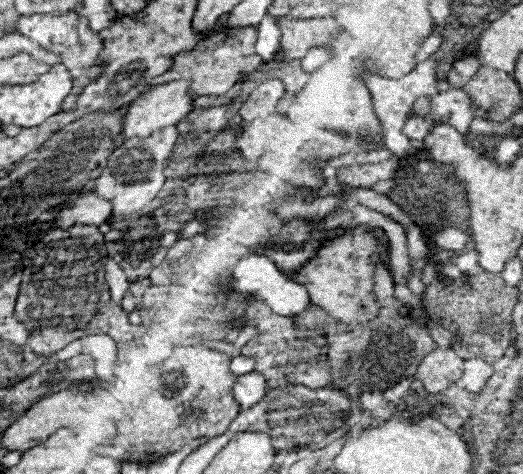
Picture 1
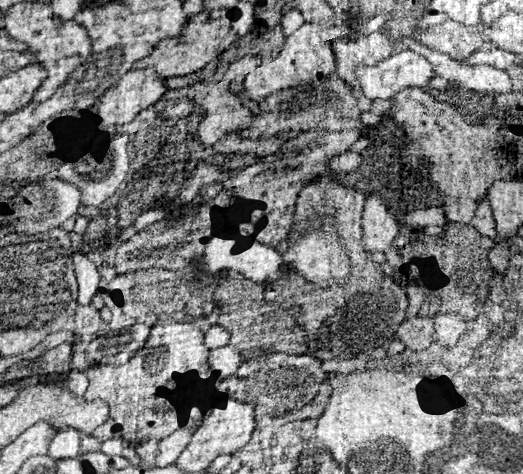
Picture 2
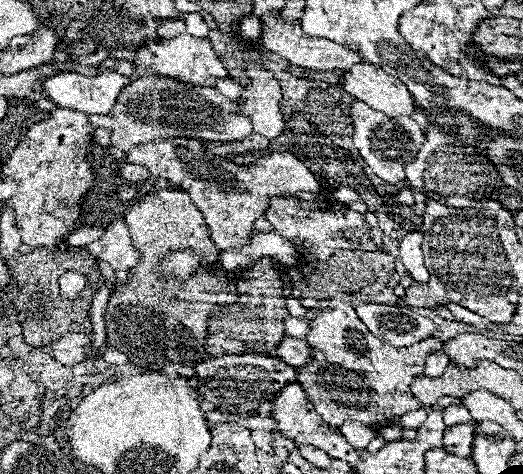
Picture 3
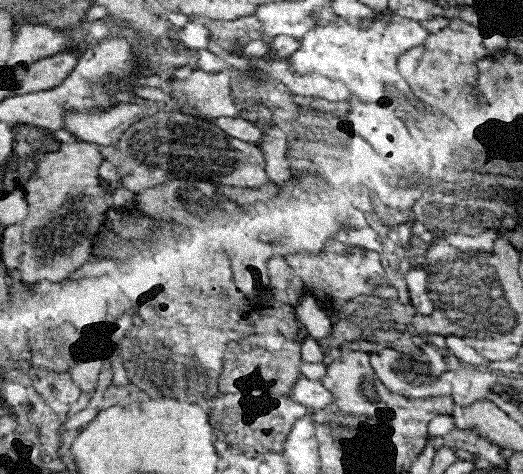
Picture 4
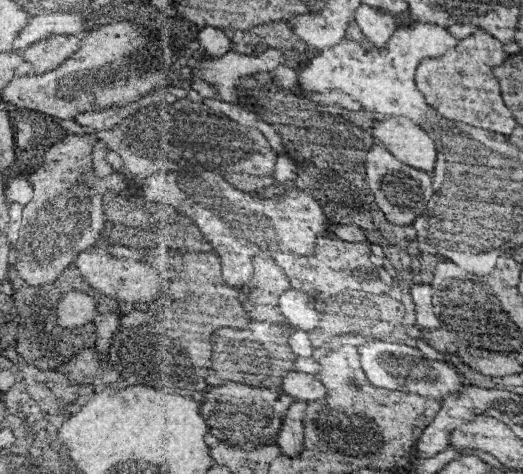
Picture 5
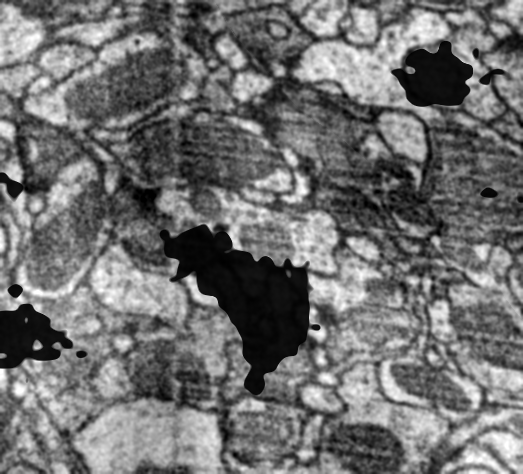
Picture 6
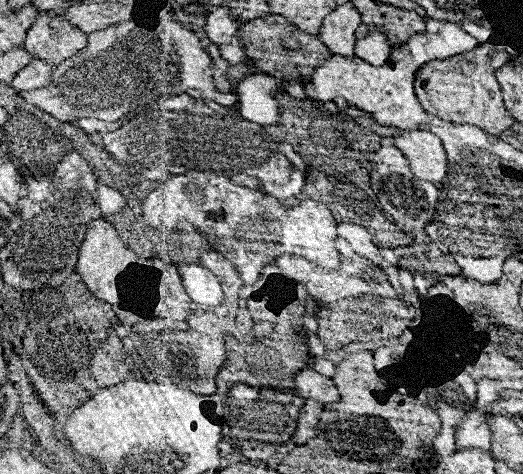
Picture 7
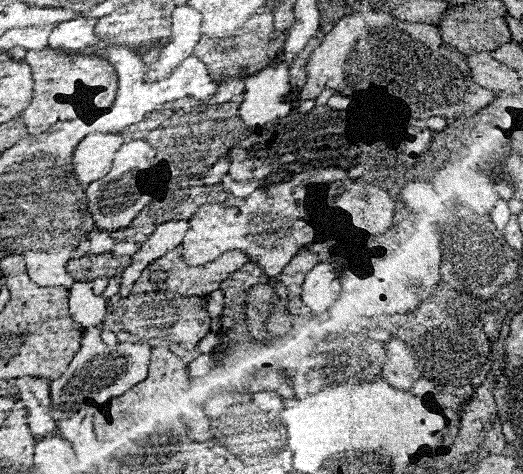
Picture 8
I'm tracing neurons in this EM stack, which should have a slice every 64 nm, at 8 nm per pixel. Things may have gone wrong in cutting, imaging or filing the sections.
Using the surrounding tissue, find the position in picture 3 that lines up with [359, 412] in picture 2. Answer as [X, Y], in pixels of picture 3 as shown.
[159, 421]

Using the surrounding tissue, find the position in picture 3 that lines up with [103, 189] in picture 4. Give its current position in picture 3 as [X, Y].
[98, 156]

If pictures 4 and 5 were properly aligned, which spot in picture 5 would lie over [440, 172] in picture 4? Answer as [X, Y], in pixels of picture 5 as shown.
[440, 187]

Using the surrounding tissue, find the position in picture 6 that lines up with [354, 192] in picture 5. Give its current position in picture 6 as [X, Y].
[365, 205]

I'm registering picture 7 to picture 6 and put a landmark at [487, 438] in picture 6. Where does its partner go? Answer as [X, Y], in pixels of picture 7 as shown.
[476, 425]

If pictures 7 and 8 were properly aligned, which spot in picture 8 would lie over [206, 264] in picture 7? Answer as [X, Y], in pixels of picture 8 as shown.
[322, 259]

